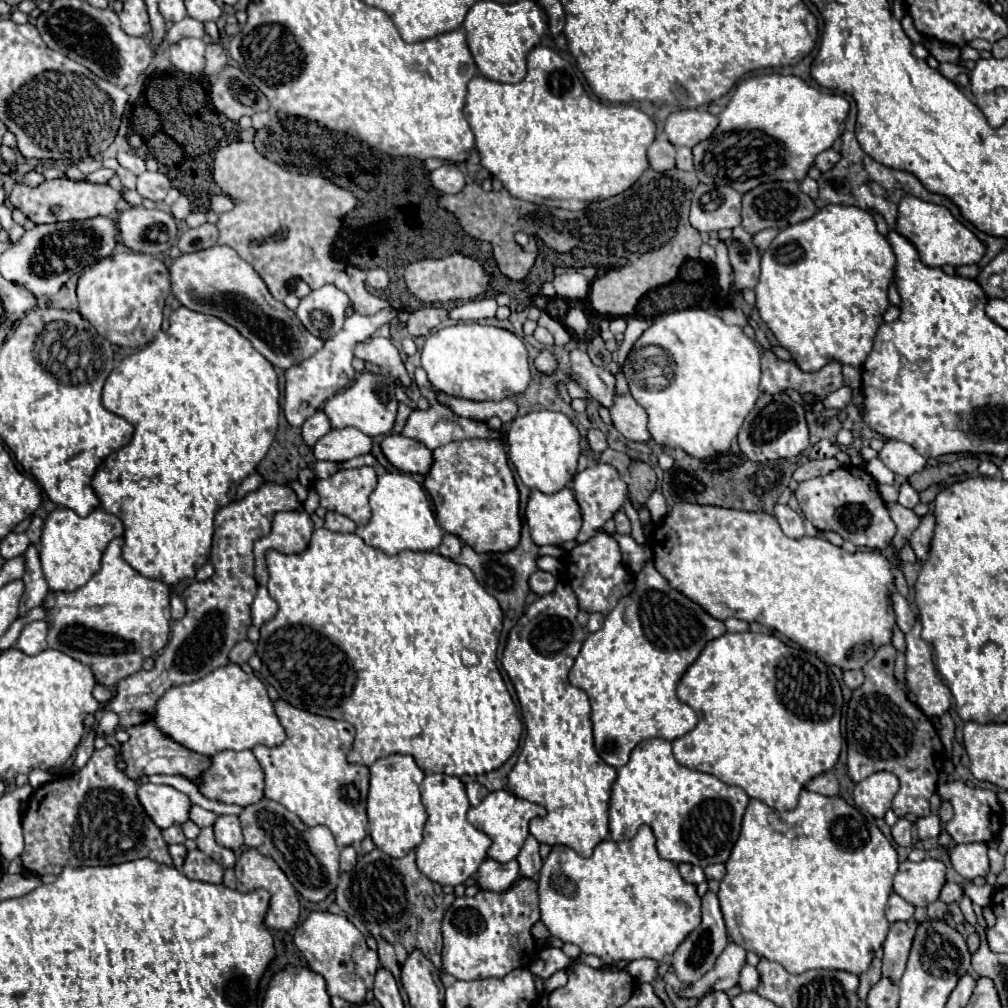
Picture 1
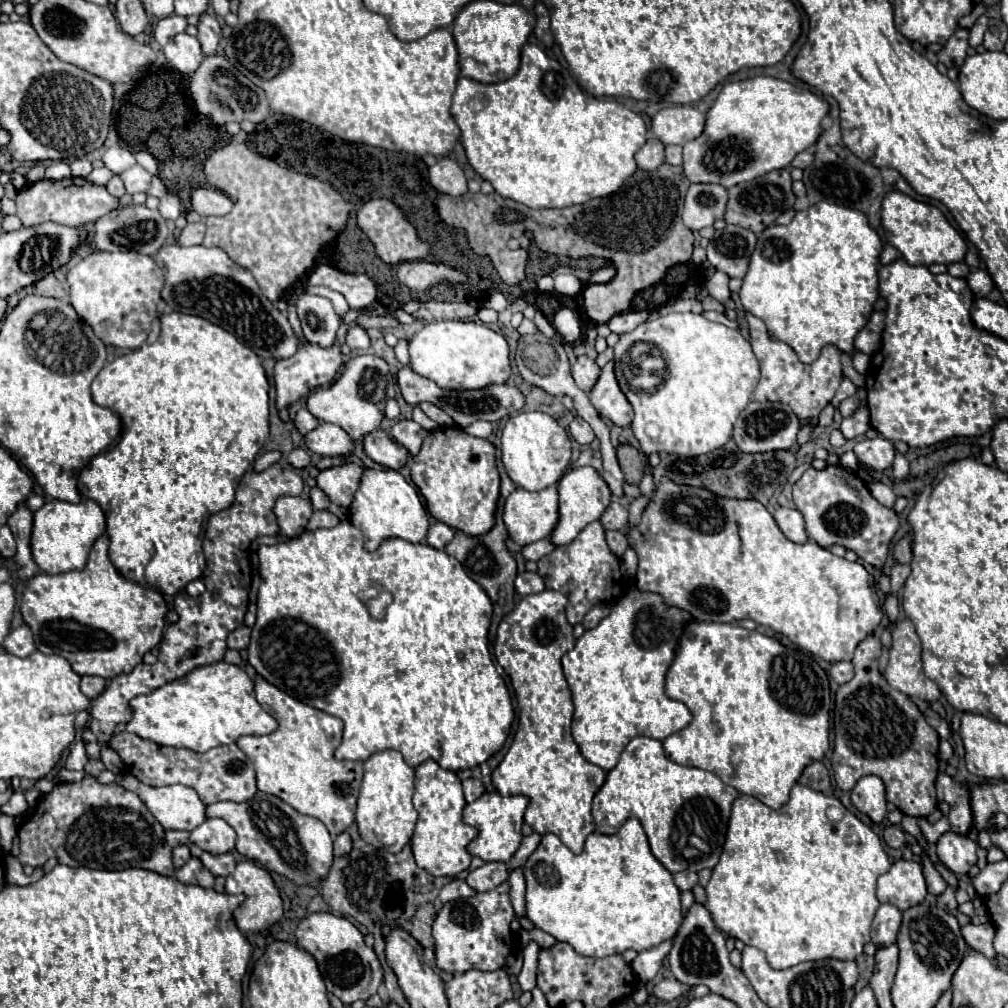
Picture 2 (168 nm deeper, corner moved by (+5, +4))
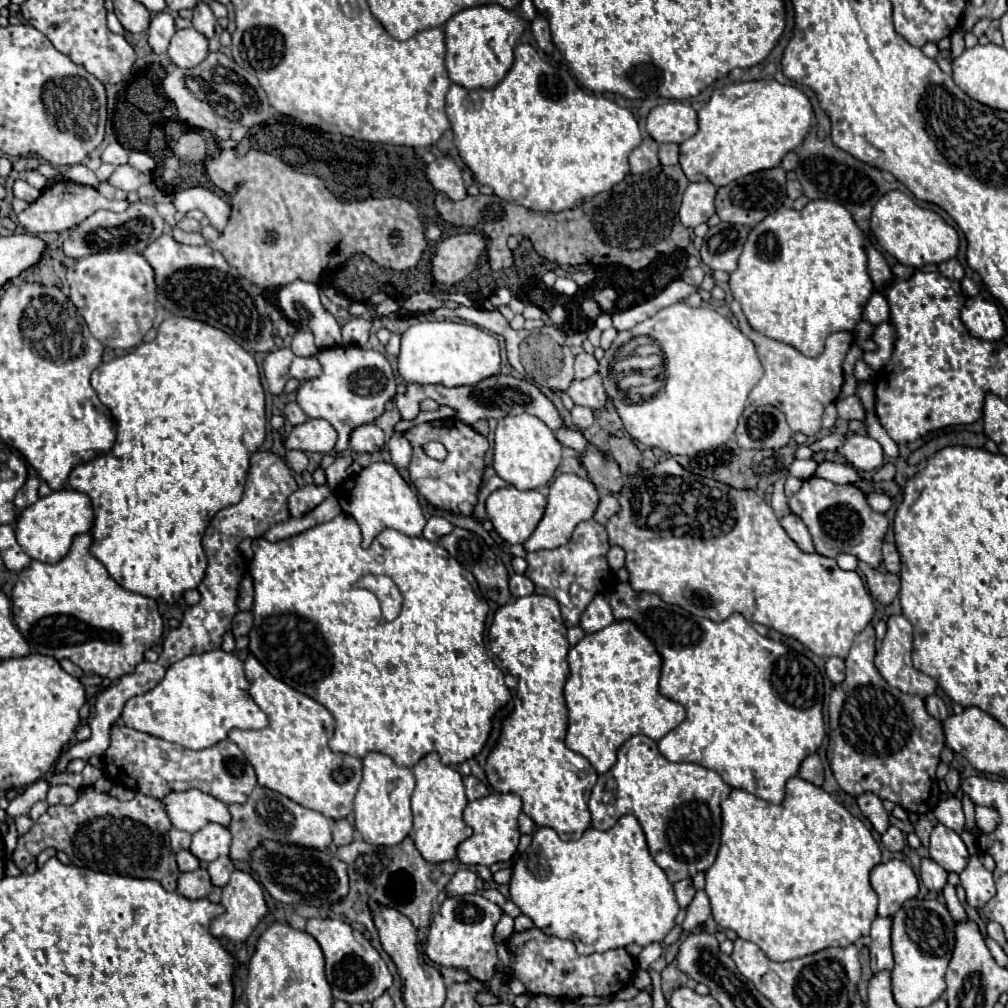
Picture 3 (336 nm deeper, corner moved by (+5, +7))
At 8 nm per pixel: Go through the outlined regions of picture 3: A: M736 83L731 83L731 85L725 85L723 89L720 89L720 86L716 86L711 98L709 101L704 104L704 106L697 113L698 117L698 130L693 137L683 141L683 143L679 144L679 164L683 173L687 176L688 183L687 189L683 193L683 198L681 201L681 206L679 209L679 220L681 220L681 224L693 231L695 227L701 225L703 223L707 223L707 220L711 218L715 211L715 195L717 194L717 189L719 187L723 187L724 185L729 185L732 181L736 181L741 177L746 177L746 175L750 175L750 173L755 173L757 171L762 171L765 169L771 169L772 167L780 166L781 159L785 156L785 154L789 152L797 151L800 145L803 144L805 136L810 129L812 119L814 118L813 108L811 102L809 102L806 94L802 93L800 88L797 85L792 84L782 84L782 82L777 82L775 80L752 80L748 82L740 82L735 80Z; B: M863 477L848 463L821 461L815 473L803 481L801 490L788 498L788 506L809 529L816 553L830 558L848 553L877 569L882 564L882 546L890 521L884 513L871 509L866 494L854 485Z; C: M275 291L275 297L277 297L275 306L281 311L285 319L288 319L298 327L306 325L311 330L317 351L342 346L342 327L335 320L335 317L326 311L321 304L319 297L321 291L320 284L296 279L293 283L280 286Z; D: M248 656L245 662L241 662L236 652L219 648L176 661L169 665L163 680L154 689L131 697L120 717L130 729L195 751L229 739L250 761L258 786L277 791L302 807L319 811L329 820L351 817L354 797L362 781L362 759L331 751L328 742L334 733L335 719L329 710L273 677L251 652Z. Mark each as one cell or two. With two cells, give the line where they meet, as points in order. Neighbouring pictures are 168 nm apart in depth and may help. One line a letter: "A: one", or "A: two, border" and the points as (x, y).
A: two, border (690, 182), (708, 180), (717, 188)
B: two, border (812, 476), (830, 479), (838, 483), (853, 484)
C: one
D: two, border (244, 662), (248, 692), (268, 723), (259, 729), (233, 728), (227, 738)

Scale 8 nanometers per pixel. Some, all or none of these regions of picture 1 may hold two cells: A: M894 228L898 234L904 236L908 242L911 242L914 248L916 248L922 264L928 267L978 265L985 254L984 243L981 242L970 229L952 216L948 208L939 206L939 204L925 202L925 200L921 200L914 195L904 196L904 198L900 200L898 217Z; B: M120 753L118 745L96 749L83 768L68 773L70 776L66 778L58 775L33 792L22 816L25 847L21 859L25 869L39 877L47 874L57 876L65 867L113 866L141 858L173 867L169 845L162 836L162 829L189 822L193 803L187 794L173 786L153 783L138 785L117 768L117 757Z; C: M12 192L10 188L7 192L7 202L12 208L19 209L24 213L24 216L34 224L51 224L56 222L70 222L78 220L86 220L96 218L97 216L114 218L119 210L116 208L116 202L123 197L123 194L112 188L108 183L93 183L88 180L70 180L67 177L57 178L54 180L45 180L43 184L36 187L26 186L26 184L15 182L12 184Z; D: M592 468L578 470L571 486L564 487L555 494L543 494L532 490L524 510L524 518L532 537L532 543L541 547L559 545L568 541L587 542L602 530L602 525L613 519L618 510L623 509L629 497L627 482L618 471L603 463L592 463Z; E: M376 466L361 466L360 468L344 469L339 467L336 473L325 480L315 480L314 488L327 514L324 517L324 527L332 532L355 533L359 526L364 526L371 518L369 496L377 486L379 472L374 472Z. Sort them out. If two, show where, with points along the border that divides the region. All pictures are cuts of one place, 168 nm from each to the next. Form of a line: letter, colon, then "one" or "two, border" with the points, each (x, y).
A: one
B: two, border (139, 785), (136, 790), (137, 799), (147, 815), (161, 829)
C: one
D: two, border (571, 485), (572, 494), (580, 512), (580, 527), (575, 535), (575, 540)
E: two, border (327, 511), (333, 510), (342, 513), (349, 517), (357, 526)

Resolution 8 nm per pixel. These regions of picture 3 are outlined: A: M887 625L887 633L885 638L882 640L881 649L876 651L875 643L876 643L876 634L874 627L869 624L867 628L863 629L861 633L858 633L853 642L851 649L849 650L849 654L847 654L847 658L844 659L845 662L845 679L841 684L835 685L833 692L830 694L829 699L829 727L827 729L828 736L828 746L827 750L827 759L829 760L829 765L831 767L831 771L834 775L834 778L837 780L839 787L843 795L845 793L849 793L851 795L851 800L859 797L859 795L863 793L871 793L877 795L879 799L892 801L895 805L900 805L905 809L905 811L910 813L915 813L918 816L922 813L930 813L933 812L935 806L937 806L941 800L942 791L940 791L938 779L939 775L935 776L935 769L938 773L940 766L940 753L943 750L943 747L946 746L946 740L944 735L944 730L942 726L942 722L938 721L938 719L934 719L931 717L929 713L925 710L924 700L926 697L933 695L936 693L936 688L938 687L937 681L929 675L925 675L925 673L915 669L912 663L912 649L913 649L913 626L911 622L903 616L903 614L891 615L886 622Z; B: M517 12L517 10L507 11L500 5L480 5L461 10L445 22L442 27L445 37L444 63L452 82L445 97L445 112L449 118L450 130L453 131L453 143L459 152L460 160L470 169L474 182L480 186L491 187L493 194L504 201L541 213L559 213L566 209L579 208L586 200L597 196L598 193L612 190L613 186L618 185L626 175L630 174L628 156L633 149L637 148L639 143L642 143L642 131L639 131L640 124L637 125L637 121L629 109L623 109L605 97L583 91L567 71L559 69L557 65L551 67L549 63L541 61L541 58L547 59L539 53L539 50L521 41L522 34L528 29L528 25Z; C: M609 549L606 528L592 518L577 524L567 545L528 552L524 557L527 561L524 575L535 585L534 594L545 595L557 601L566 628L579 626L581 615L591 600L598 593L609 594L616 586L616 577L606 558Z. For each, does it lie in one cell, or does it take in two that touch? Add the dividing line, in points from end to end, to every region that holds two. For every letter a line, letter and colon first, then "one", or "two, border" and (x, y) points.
A: two, border (876, 651), (873, 661), (878, 673), (891, 686), (903, 692), (918, 694), (924, 699)
B: two, border (521, 41), (513, 50), (512, 64), (496, 85), (470, 89), (452, 84)
C: one

